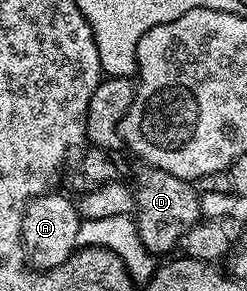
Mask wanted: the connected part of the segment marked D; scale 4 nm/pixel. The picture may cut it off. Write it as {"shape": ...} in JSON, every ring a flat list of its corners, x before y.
{"shape":[[158,167,140,168,135,186,135,222,143,245,154,257,178,250,181,239,201,219,201,197,192,182,180,179]]}

